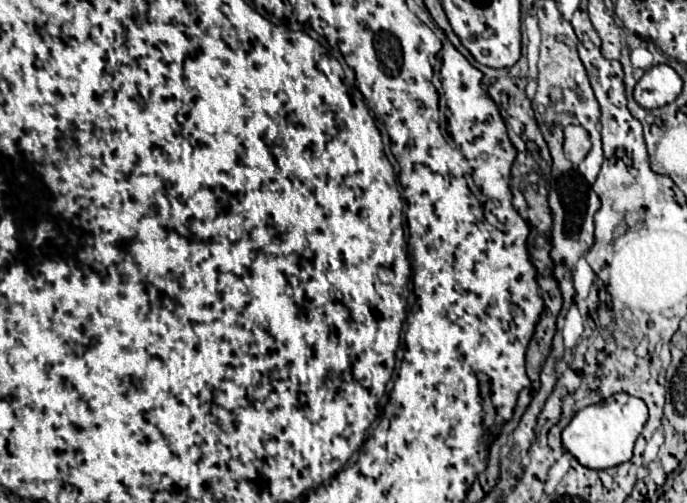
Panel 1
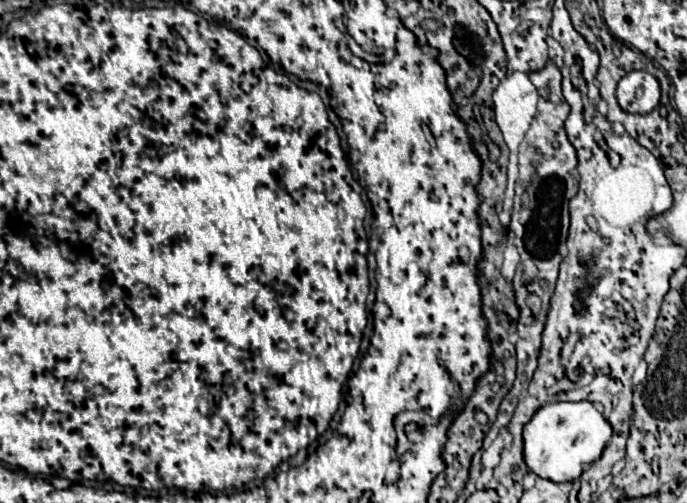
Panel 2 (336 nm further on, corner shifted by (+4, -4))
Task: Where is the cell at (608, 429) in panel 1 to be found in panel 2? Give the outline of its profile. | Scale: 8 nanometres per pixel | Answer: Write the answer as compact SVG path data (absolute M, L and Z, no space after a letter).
M590 401L548 403L540 407L524 427L524 461L538 477L550 481L574 481L582 475L582 467L592 465L602 457L610 439L612 425Z

